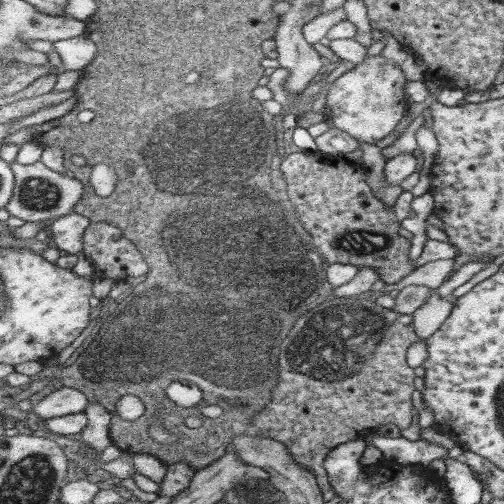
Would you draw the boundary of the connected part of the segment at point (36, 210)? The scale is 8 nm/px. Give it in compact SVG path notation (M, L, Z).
M43 160L36 164L22 164L14 161L13 167L17 176L15 197L7 210L28 222L43 224L45 220L56 220L78 211L78 205L86 196L86 184L74 174L62 174L52 170Z

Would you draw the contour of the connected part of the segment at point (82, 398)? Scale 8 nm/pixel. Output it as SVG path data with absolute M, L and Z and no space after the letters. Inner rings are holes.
M62 387L42 399L33 407L33 412L46 419L60 418L70 414L84 413L90 400L85 392L70 387Z

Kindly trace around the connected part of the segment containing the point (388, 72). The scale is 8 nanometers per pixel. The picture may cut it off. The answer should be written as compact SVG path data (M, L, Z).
M382 54L368 57L354 69L342 74L331 86L326 99L328 115L335 128L346 132L359 143L382 140L400 124L409 110L408 97L404 93L405 74L401 67L385 59Z

